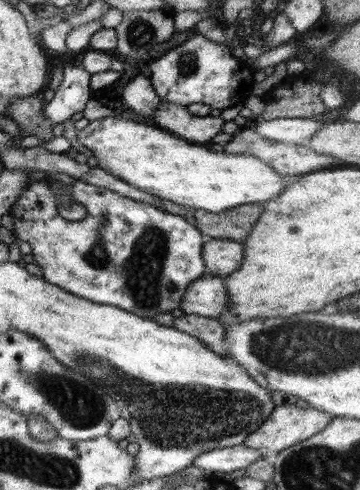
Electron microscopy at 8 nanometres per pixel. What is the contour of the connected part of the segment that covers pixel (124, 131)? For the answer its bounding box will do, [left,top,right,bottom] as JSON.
[77,116,287,213]

